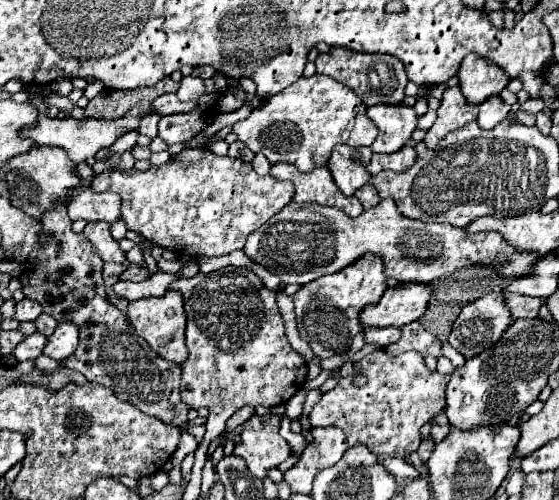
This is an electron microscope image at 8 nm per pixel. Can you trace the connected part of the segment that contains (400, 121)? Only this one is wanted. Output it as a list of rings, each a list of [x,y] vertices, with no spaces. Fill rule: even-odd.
[[[376,104],[368,108],[368,118],[378,126],[380,134],[372,144],[374,152],[392,154],[398,152],[412,136],[418,124],[414,108],[404,104]]]

